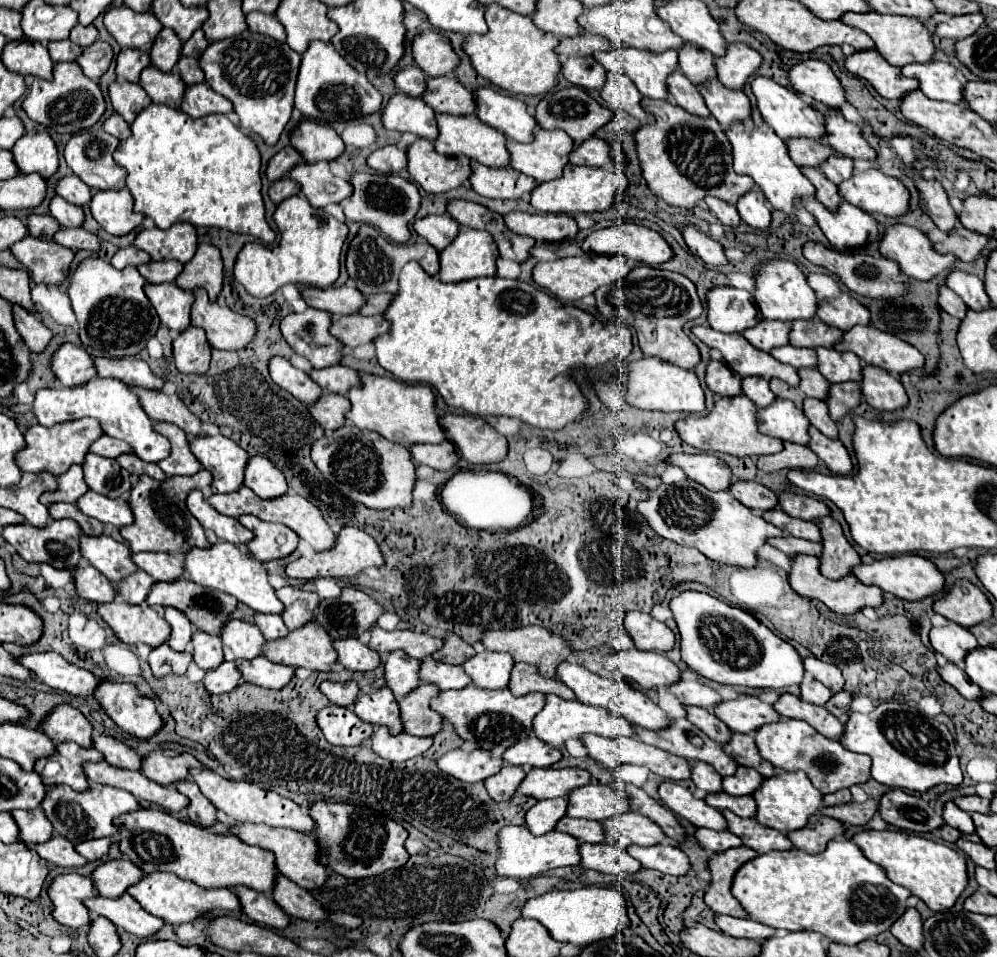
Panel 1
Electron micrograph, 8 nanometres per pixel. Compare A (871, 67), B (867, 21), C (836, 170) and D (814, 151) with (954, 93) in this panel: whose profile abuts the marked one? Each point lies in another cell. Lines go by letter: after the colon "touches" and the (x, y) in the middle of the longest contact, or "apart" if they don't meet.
A: touches (909, 77)
B: touches (917, 61)
C: apart
D: apart

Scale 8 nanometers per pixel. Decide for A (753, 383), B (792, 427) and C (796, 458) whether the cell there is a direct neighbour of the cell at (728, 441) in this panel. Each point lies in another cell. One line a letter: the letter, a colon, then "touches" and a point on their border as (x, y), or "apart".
A: touches (750, 399)
B: touches (761, 430)
C: touches (773, 453)

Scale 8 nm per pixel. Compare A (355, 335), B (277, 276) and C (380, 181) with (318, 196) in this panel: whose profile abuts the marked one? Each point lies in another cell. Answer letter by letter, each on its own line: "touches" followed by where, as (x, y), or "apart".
A: apart
B: touches (310, 203)
C: touches (351, 194)

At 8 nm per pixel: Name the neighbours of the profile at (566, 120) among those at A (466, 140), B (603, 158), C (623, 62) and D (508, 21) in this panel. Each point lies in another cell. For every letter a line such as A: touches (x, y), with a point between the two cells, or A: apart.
A: apart
B: touches (586, 139)
C: apart
D: touches (549, 92)

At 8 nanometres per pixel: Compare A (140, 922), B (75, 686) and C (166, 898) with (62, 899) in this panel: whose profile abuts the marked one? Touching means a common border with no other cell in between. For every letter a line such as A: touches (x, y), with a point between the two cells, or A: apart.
A: touches (87, 907)
B: apart
C: apart

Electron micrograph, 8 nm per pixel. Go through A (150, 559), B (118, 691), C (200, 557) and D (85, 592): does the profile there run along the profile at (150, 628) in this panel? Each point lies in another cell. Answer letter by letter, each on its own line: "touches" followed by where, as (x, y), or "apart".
A: apart
B: apart
C: apart
D: touches (106, 601)

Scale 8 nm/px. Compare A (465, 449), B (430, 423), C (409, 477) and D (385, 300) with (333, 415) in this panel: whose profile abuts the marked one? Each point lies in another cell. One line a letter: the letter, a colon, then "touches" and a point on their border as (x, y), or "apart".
A: apart
B: touches (348, 408)
C: touches (336, 429)
D: apart

